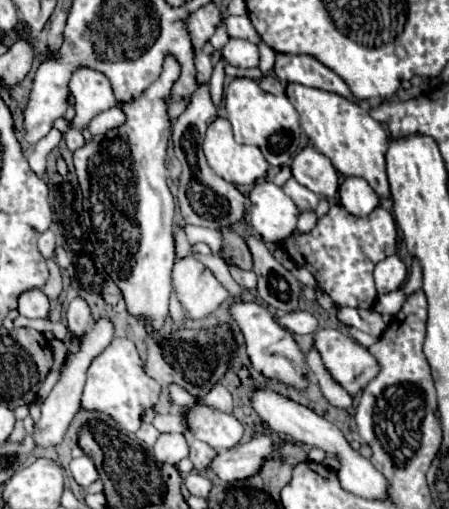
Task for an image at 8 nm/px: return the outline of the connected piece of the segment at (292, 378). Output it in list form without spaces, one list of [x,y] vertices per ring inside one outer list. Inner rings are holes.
[[[239,299],[239,301],[233,301],[229,305],[229,313],[231,313],[231,319],[235,321],[235,325],[241,329],[241,333],[245,337],[247,355],[249,355],[249,359],[251,359],[251,363],[257,371],[261,371],[265,377],[283,381],[283,383],[299,387],[299,389],[303,389],[307,385],[305,383],[307,365],[303,361],[301,351],[297,349],[291,333],[285,331],[283,327],[279,327],[275,323],[275,319],[271,317],[271,313],[263,305],[255,303],[255,301]]]

